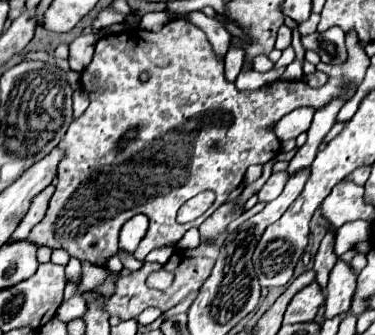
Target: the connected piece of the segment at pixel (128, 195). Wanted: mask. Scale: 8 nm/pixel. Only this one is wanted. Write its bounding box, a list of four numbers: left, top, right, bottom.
[27,19,357,267]

